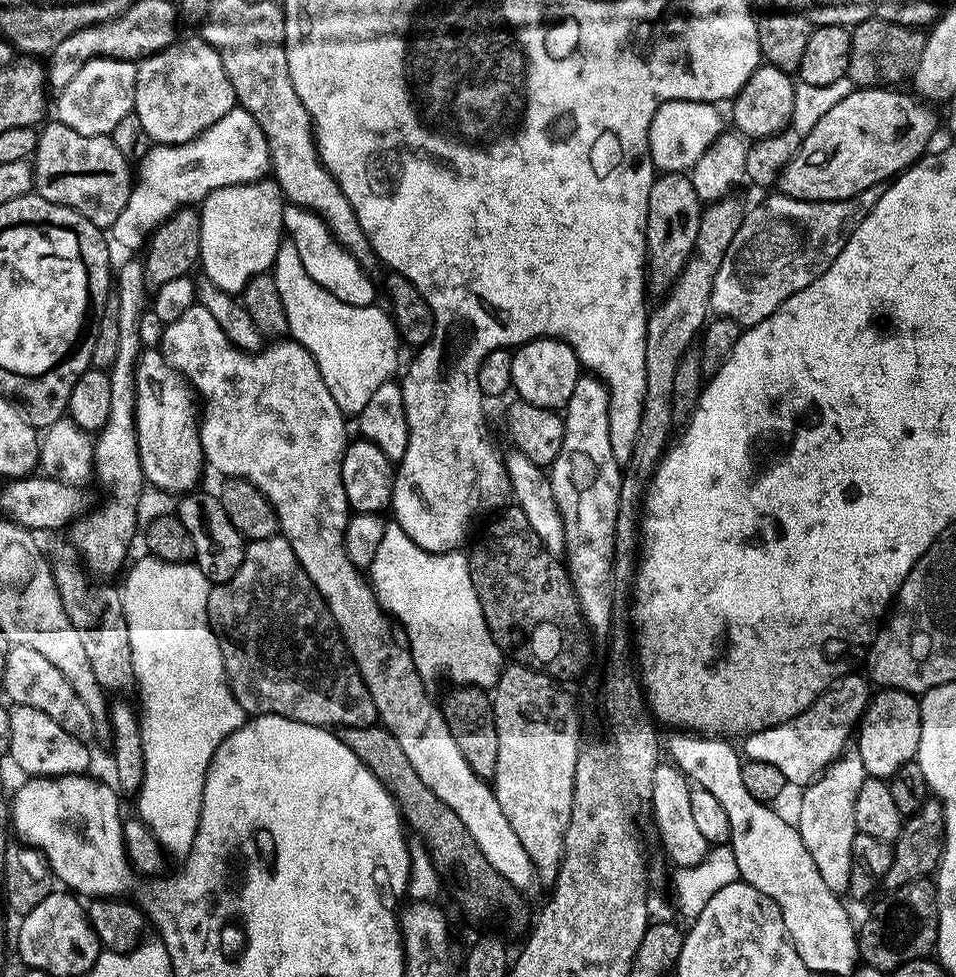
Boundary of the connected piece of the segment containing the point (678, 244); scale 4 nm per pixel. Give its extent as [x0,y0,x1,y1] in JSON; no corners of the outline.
[644,173,702,295]

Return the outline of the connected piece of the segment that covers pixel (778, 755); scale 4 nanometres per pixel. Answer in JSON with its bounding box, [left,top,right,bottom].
[743,675,874,785]

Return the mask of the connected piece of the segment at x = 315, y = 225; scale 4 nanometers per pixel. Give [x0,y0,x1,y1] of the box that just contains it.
[283,206,376,308]

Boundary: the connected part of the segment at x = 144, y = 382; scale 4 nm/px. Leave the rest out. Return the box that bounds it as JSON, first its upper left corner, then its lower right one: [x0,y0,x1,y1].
[136,347,206,494]

